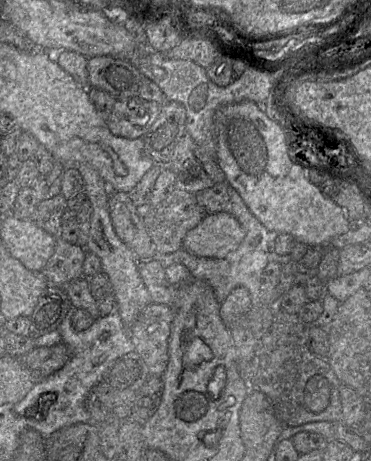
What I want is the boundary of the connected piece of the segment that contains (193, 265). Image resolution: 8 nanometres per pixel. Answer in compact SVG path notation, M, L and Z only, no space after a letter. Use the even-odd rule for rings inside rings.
M229 187L229 202L227 212L232 214L240 223L245 236L239 247L223 259L206 258L192 255L181 248L173 253L159 256L163 266L175 263L184 265L195 280L206 282L214 291L219 304L227 298L236 287L245 287L252 298L252 304L258 303L261 275L269 262L277 262L280 265L292 262L290 255L279 255L275 251L275 240L279 235L275 231L267 229L248 209L240 195L232 187Z

